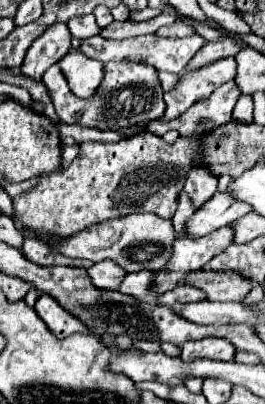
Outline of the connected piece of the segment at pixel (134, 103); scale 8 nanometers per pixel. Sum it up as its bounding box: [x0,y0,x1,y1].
[42,61,166,131]

